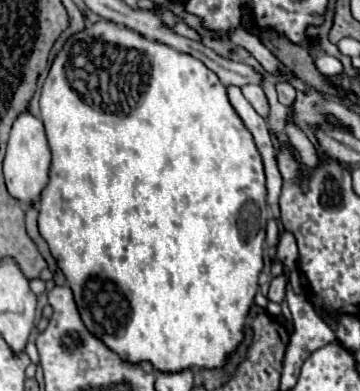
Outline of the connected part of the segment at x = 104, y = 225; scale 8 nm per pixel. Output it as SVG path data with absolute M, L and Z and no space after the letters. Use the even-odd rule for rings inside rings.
M100 21L66 41L44 81L40 111L52 151L52 165L50 181L40 199L38 227L74 293L74 301L86 329L96 339L104 341L104 345L108 345L108 349L112 349L122 361L134 365L146 361L152 363L154 371L158 373L180 373L180 369L196 367L222 369L244 341L246 319L258 291L258 275L264 267L262 245L266 239L268 205L260 153L252 141L252 135L232 109L226 87L220 83L218 75L212 73L202 61L178 53L164 43L150 41L136 31L118 27L116 23Z

